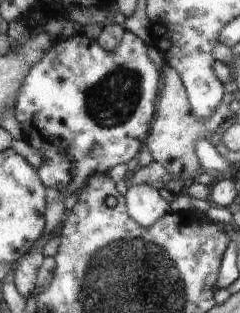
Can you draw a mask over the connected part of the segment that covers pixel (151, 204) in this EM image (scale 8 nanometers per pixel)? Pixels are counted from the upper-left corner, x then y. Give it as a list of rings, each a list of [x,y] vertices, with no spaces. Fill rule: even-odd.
[[[146,183],[129,186],[125,194],[126,213],[143,227],[153,225],[171,211],[170,202],[159,191]]]

